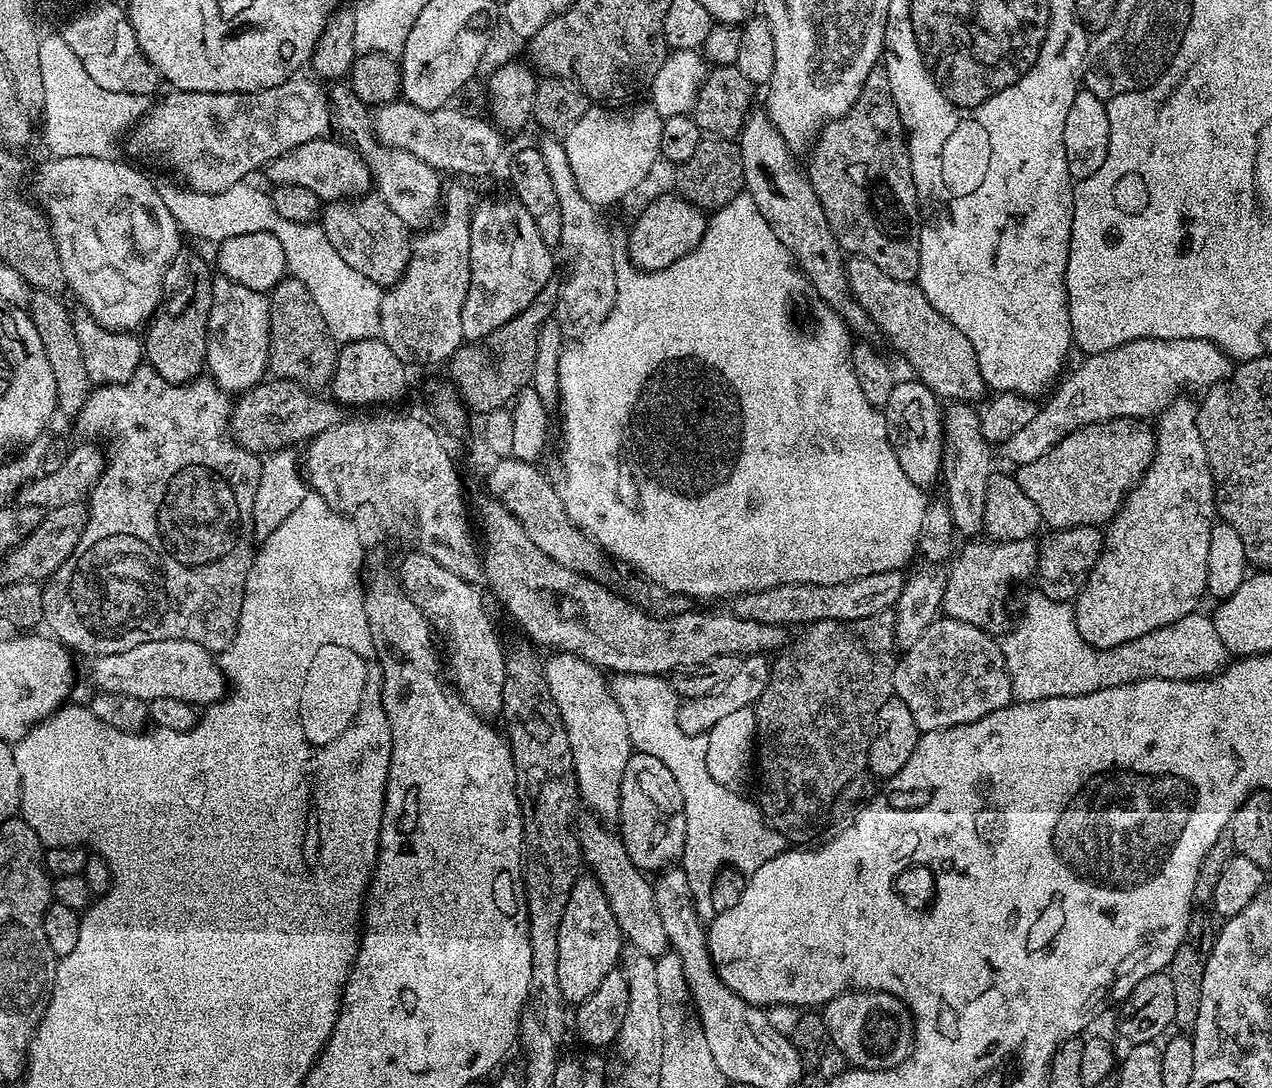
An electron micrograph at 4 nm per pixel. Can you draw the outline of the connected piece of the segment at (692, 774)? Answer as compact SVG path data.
M616 674L611 677L610 687L614 698L618 702L618 706L622 708L622 714L626 718L626 726L630 730L630 742L636 752L645 752L654 758L658 758L662 762L662 766L666 766L666 770L670 770L670 774L674 774L674 778L678 782L678 790L682 790L682 802L686 810L686 846L684 847L684 855L682 857L682 867L686 878L690 882L690 890L692 896L700 896L700 900L708 900L710 892L708 890L708 880L714 882L716 871L725 866L737 868L739 872L750 874L754 870L758 870L758 866L763 866L765 862L770 862L770 858L774 858L778 853L785 851L786 841L782 834L778 834L778 830L769 828L768 821L764 819L759 807L755 803L752 804L748 800L743 800L739 796L739 791L736 788L727 788L718 782L714 782L714 778L710 778L710 770L706 770L706 746L708 745L707 735L702 736L687 736L682 730L682 726L678 726L678 710L682 703L681 697L678 695L675 687L671 683L667 684L667 679L664 676L626 676L623 674Z

